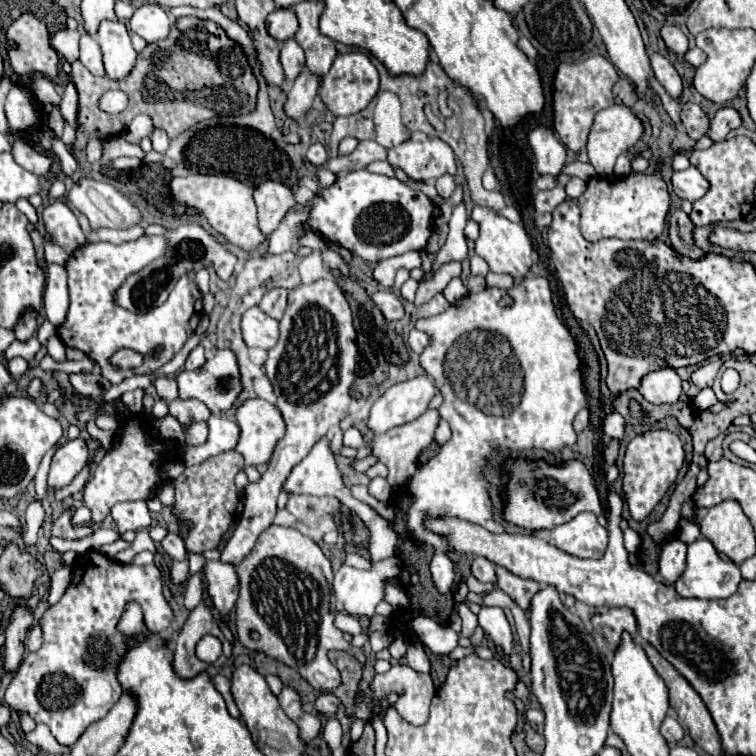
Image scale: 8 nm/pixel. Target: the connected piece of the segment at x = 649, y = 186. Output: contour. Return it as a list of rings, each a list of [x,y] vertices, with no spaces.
[[[658,162],[652,174],[628,174],[624,176],[594,176],[588,180],[586,192],[578,198],[582,212],[580,230],[590,242],[602,238],[622,238],[622,240],[656,240],[666,224],[666,214],[670,210],[670,194],[666,180],[662,176],[662,162]]]

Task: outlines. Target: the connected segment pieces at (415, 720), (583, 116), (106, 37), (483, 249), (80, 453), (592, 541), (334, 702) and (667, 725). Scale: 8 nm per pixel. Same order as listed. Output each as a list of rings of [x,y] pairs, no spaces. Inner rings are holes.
[[[396,662],[390,672],[376,674],[370,684],[370,708],[372,714],[382,714],[382,700],[386,694],[396,692],[398,700],[394,708],[398,714],[414,726],[420,726],[428,720],[428,706],[436,692],[432,676],[412,670],[408,664]]]
[[[592,56],[578,64],[560,64],[554,78],[554,130],[560,130],[560,142],[572,150],[580,152],[588,144],[588,132],[596,112],[614,104],[612,86],[618,80],[614,64],[602,56]]]
[[[114,20],[114,22],[102,22],[96,34],[96,42],[102,48],[104,68],[106,76],[112,80],[124,80],[128,72],[132,72],[136,62],[136,50],[132,48],[128,28]]]
[[[474,206],[472,216],[478,216],[480,222],[480,236],[476,240],[476,254],[482,256],[490,270],[496,274],[510,274],[514,280],[522,280],[532,268],[532,244],[522,224],[510,222],[508,218],[498,216],[494,210]]]
[[[84,438],[68,440],[52,456],[52,466],[48,474],[48,486],[52,488],[62,488],[72,482],[72,478],[86,466],[90,458],[88,446]]]
[[[582,512],[568,524],[556,526],[550,544],[576,558],[600,558],[608,546],[608,530],[598,524],[596,514]]]
[[[324,692],[316,698],[316,710],[326,716],[334,716],[338,710],[338,704],[340,704],[340,700],[332,692]]]
[[[666,716],[664,722],[662,722],[662,728],[660,728],[660,734],[666,738],[668,744],[678,744],[684,736],[684,728],[678,724],[676,718]]]

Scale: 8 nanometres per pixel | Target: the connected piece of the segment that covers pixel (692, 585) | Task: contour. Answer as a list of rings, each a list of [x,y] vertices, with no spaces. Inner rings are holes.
[[[698,538],[692,544],[688,544],[688,556],[686,556],[686,570],[682,572],[682,576],[672,584],[676,588],[676,592],[682,598],[704,598],[704,600],[712,600],[712,598],[728,598],[738,590],[738,582],[742,580],[740,570],[736,564],[732,562],[724,562],[716,548],[712,546],[712,542],[708,538]]]

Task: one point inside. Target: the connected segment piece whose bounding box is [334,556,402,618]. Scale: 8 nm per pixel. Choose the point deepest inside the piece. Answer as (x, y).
(358, 591)

